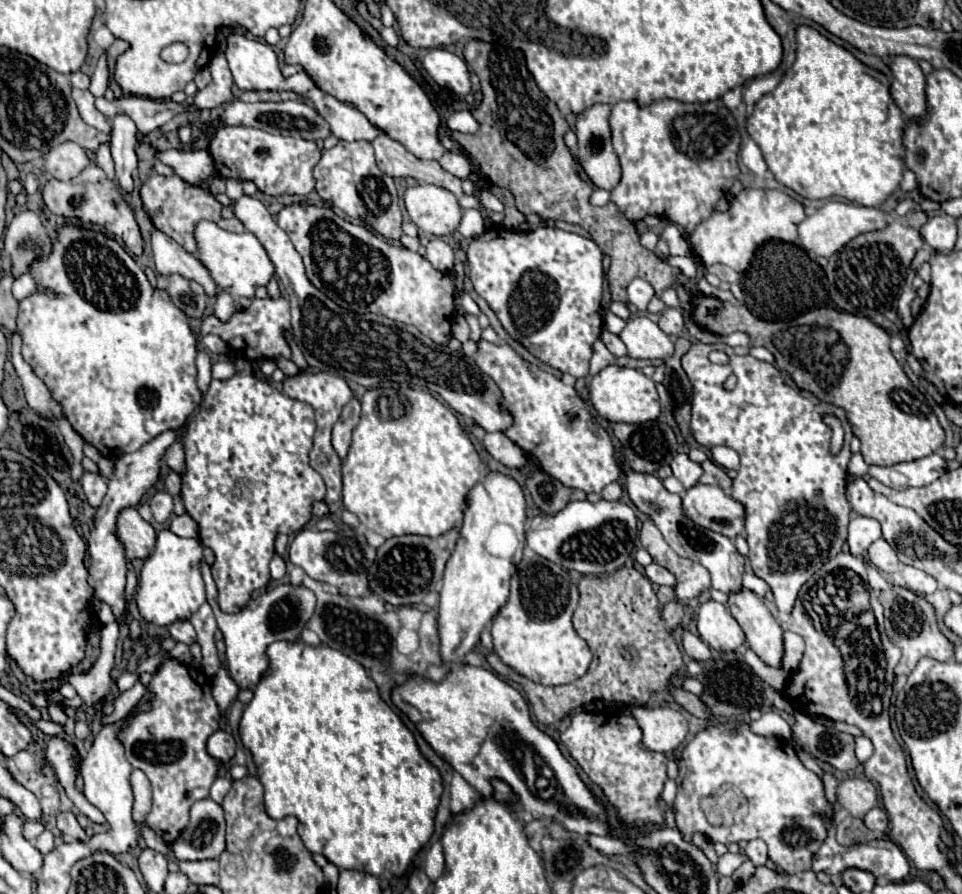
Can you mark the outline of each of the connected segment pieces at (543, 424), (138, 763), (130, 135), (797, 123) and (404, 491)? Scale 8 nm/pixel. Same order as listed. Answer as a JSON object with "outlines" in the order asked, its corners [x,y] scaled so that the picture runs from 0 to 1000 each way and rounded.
{"outlines":[[[[496,381],[494,408],[508,419],[521,437],[521,457],[533,466],[533,475],[523,484],[554,513],[560,527],[577,534],[587,545],[608,551],[623,551],[648,529],[639,513],[639,500],[633,484],[612,462],[598,433],[589,433],[581,422],[548,406],[531,386]]],[[[169,735],[165,748],[159,753],[157,764],[153,766],[153,773],[157,775],[155,782],[155,795],[140,793],[140,798],[132,804],[128,804],[128,813],[124,818],[124,829],[130,836],[130,847],[136,853],[138,860],[147,860],[153,871],[157,874],[159,883],[159,903],[151,914],[151,923],[159,927],[163,934],[169,936],[172,943],[180,943],[184,934],[194,925],[196,921],[196,903],[217,891],[217,880],[226,871],[228,853],[215,845],[215,827],[228,815],[228,793],[219,777],[219,764],[215,757],[209,757],[209,753],[201,751],[199,746],[192,746],[180,735]]],[[[122,129],[117,133],[115,147],[115,173],[120,182],[122,205],[128,216],[138,214],[138,189],[142,189],[142,142],[132,129]]],[[[839,28],[826,30],[826,46],[828,66],[824,75],[801,104],[785,115],[783,126],[777,131],[781,155],[791,164],[793,178],[806,200],[833,220],[876,220],[897,232],[914,232],[935,209],[941,176],[937,160],[941,138],[924,106],[924,88],[918,84],[907,86],[901,79],[903,75],[893,70],[880,55],[868,50]]],[[[384,435],[375,453],[375,471],[367,482],[367,496],[354,525],[359,569],[400,603],[423,596],[454,601],[479,585],[488,565],[488,549],[500,534],[500,513],[471,460],[448,440],[431,435]]]]}

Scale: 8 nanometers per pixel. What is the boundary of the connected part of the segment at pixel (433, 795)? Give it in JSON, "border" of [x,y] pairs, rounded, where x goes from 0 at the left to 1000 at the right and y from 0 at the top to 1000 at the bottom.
{"border":[[[286,717],[284,721],[278,724],[278,735],[280,735],[280,746],[273,753],[271,762],[267,764],[263,773],[263,782],[255,789],[251,809],[248,809],[248,820],[253,833],[261,840],[263,851],[267,856],[267,869],[275,880],[275,905],[282,916],[294,916],[298,912],[305,912],[311,916],[311,934],[317,943],[317,947],[323,954],[334,954],[338,956],[346,968],[352,972],[373,972],[386,979],[396,979],[400,972],[406,974],[409,979],[419,979],[421,972],[425,970],[427,961],[431,954],[446,941],[450,932],[450,916],[454,909],[456,891],[460,887],[458,869],[456,862],[436,842],[433,831],[427,822],[427,818],[419,811],[415,800],[396,782],[394,771],[390,762],[381,755],[379,746],[371,742],[369,737],[357,733],[350,726],[344,726],[340,721],[319,721],[317,717]]]}

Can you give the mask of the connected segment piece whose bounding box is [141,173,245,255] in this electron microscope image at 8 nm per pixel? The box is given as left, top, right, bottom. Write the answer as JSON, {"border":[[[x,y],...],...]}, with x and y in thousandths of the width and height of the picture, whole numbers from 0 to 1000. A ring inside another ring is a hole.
{"border":[[[159,194],[147,209],[147,223],[149,223],[151,236],[159,245],[159,252],[163,256],[172,258],[178,267],[182,267],[186,274],[190,274],[201,285],[205,283],[203,267],[201,267],[201,256],[211,245],[221,247],[228,254],[232,254],[236,258],[242,258],[242,261],[253,261],[255,258],[255,254],[248,245],[230,245],[230,227],[223,223],[223,218],[219,218],[217,214],[213,214],[205,207],[196,207],[194,202],[190,202],[184,196],[172,198],[172,196]]]}

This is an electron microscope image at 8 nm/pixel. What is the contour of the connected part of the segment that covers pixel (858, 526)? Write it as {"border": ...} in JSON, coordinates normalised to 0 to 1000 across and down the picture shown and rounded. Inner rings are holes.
{"border":[[[889,576],[883,585],[883,614],[887,621],[899,621],[903,610],[916,601],[916,587],[912,581],[899,578],[899,576]]]}

